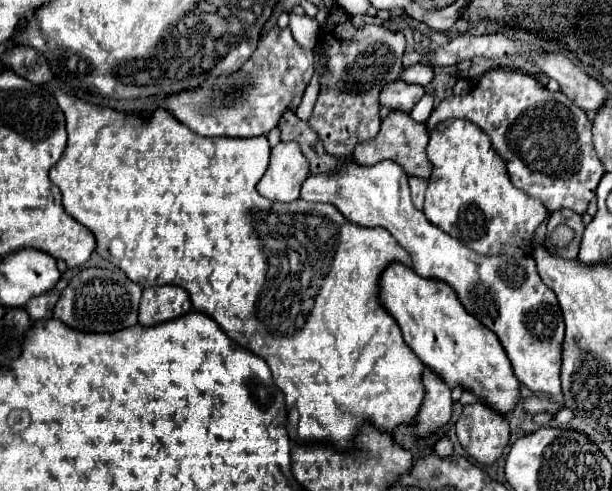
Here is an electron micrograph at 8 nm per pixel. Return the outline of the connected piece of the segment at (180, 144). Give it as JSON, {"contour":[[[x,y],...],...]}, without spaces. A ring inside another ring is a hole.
{"contour":[[[55,88],[53,96],[69,124],[69,154],[63,154],[57,166],[53,166],[49,172],[51,182],[61,190],[65,212],[95,234],[97,254],[109,260],[111,264],[119,266],[129,276],[129,280],[133,280],[141,288],[165,286],[165,284],[185,288],[189,292],[189,298],[195,310],[207,316],[213,316],[213,320],[223,328],[223,332],[231,340],[237,340],[237,344],[261,356],[271,368],[275,384],[285,394],[285,406],[297,408],[299,412],[299,426],[297,426],[299,442],[325,444],[325,446],[333,444],[333,448],[337,448],[339,452],[353,452],[355,438],[359,434],[361,424],[371,422],[375,428],[393,432],[397,426],[411,424],[417,418],[425,398],[425,386],[423,386],[425,364],[421,364],[421,360],[409,348],[405,348],[405,344],[401,342],[401,330],[395,318],[391,318],[389,312],[379,302],[377,286],[385,268],[393,262],[401,262],[411,268],[409,252],[397,246],[393,236],[389,236],[389,232],[385,232],[383,228],[357,228],[349,224],[349,220],[345,220],[341,212],[337,212],[331,204],[313,204],[301,198],[293,204],[281,204],[281,202],[271,202],[259,196],[255,186],[267,170],[269,152],[271,152],[267,136],[249,138],[249,140],[203,138],[193,134],[187,126],[183,126],[165,110],[157,110],[149,120],[141,120],[135,114],[123,114],[105,106],[93,106],[85,100],[79,100],[73,94],[63,92],[61,88]],[[113,250],[123,250],[123,256],[115,256]]]}

